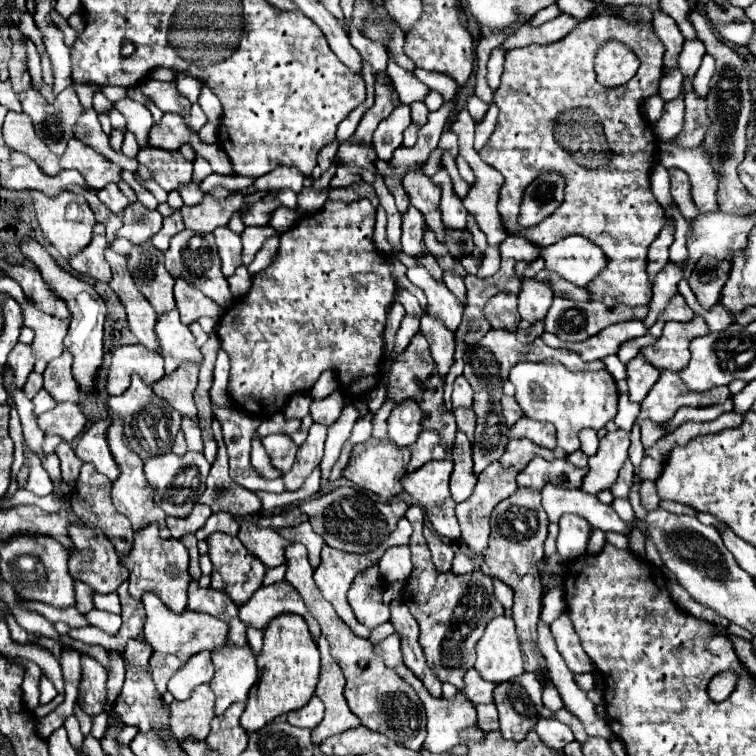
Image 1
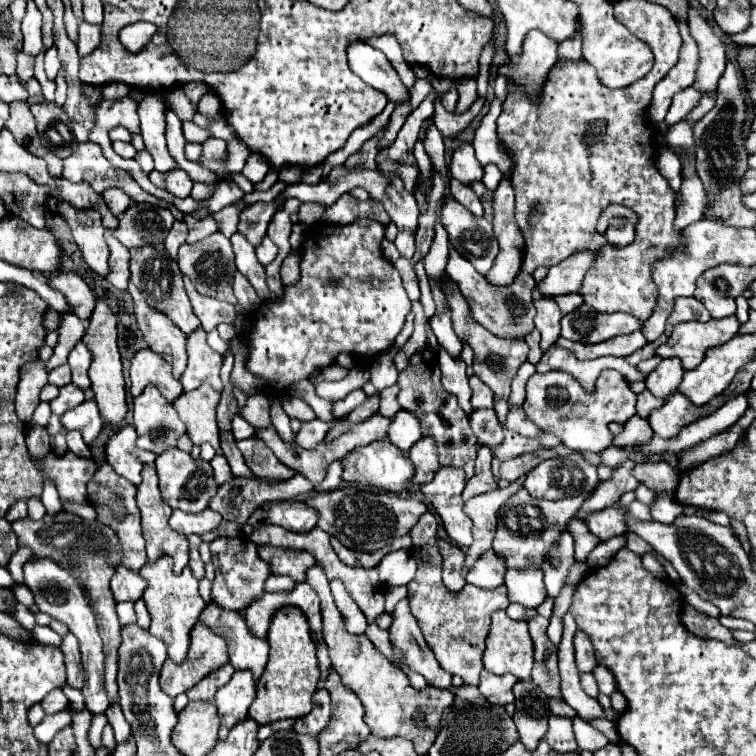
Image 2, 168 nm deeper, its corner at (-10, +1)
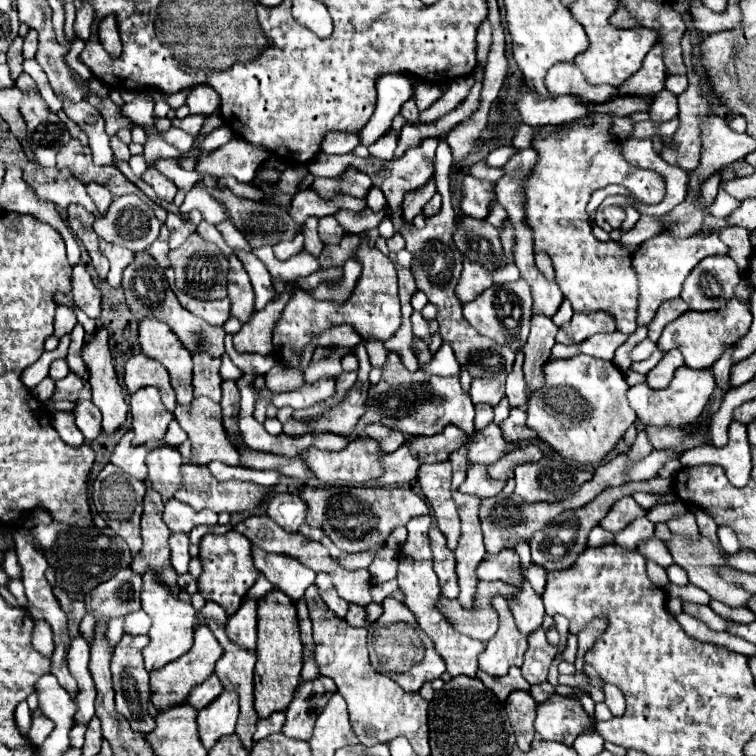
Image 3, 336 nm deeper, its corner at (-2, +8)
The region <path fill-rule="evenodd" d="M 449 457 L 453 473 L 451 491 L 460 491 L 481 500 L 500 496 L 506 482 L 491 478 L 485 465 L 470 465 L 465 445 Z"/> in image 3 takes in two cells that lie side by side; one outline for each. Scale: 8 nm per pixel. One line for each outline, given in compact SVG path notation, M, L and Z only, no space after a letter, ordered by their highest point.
M463 445L456 452L452 452L449 457L449 463L451 463L453 473L451 491L459 491L461 484L465 482L465 477L467 477L468 467L471 466L468 463L467 447Z
M474 464L468 467L467 477L465 477L465 482L461 484L459 491L462 494L476 496L476 498L484 500L500 496L505 484L505 481L491 478L487 466Z

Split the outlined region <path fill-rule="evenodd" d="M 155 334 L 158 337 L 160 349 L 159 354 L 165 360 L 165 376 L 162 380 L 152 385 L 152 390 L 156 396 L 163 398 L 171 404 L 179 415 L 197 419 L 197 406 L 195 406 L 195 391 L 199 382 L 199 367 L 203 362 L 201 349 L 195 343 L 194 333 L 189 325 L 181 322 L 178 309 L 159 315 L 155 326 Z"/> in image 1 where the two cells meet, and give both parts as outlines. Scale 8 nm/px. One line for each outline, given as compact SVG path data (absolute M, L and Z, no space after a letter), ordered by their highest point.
M178 309L166 315L159 315L155 334L160 344L159 354L165 360L165 375L173 375L184 363L193 363L201 367L201 349L195 343L195 336L189 325L181 322Z
M184 363L173 375L165 375L162 380L152 385L156 396L171 404L179 415L197 419L195 406L195 391L199 382L199 366L193 363Z

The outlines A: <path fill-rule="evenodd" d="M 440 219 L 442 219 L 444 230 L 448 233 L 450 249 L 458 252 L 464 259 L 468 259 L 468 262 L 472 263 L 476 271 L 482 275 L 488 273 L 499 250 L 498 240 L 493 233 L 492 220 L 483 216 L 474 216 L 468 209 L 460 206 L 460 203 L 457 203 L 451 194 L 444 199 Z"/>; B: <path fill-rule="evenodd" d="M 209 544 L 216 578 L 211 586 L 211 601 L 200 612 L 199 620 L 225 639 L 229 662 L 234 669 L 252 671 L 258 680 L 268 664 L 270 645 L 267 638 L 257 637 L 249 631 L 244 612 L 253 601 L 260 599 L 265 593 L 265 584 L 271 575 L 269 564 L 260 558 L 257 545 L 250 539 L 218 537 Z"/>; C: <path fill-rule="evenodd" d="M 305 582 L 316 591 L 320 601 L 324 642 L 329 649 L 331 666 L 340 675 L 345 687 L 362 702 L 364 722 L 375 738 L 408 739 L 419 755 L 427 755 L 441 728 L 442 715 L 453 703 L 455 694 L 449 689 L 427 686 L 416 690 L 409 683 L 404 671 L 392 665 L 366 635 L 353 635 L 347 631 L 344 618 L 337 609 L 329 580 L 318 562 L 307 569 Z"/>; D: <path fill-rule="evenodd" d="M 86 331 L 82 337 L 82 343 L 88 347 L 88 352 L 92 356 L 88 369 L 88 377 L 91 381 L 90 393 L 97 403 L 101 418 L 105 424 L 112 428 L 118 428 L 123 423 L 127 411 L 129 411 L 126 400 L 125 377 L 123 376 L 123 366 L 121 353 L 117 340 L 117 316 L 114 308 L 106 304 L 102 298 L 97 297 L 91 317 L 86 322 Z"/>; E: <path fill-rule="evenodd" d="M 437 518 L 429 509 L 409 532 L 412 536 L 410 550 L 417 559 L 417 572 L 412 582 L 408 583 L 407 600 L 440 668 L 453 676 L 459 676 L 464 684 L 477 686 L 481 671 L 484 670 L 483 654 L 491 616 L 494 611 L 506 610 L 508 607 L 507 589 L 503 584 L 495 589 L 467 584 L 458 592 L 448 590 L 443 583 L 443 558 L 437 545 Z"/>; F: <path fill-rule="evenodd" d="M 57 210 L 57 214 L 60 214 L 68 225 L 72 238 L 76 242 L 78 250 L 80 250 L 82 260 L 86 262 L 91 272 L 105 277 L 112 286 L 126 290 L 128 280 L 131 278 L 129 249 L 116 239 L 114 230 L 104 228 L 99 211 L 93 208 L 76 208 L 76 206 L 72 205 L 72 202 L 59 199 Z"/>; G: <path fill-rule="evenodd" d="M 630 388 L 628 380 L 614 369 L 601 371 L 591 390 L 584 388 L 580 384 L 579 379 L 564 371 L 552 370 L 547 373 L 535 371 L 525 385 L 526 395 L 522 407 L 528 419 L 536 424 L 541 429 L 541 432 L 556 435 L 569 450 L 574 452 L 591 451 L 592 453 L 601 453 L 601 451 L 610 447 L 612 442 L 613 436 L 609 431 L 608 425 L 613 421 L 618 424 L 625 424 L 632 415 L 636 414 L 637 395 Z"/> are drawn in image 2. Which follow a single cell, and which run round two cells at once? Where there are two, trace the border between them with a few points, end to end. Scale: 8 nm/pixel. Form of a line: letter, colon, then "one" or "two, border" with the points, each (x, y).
A: one
B: two, border (211, 601), (215, 601), (221, 607), (238, 610), (243, 613)
C: one
D: one
E: one
F: two, border (105, 228), (104, 240), (108, 248), (108, 271), (105, 276)
G: one

